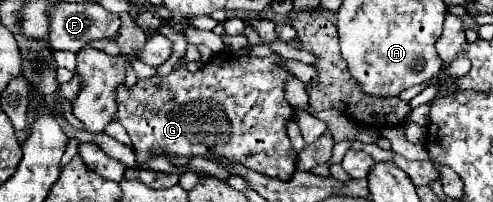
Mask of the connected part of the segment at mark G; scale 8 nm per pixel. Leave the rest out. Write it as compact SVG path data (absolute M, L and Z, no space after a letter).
M257 45L243 47L239 51L227 47L225 51L213 55L211 61L197 73L187 71L185 63L181 63L167 77L139 79L131 91L125 91L125 85L121 85L117 89L115 121L127 129L137 163L147 163L149 157L225 157L261 175L287 181L293 177L297 167L297 153L293 151L285 131L295 109L285 99L285 85L293 73L283 67L281 61L285 59L269 45Z

